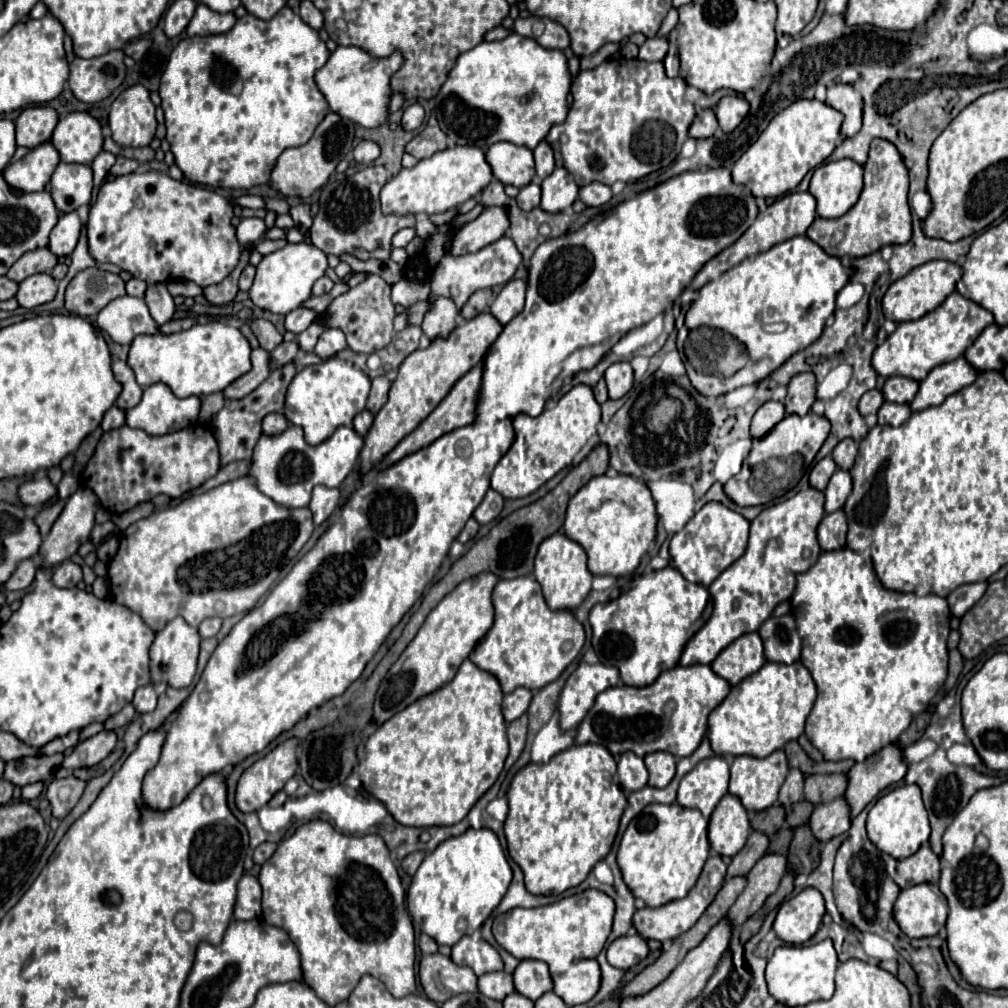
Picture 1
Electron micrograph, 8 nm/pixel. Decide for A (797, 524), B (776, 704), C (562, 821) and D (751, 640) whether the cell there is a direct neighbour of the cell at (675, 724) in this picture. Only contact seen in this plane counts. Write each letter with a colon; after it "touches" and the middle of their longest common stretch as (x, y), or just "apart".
A: touches (693, 664)
B: touches (713, 709)
C: touches (601, 745)
D: touches (720, 675)

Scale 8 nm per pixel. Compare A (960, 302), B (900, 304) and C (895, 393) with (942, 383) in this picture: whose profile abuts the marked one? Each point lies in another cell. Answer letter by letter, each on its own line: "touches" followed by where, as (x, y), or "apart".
A: touches (939, 365)
B: apart
C: touches (915, 394)

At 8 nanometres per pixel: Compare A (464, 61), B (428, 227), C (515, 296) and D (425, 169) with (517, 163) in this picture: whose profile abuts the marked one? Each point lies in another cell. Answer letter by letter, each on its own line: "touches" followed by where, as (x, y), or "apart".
A: touches (511, 143)
B: apart
C: apart
D: touches (489, 164)

